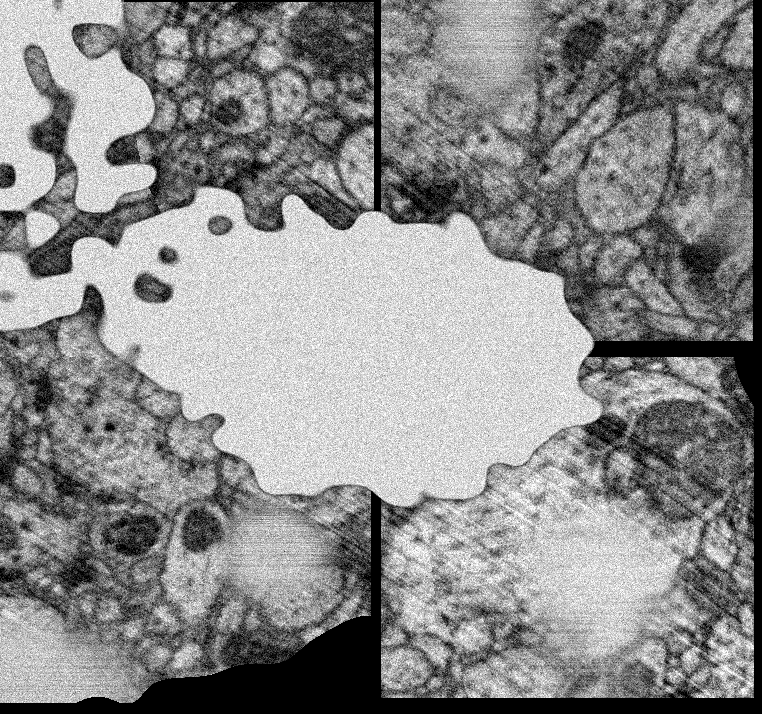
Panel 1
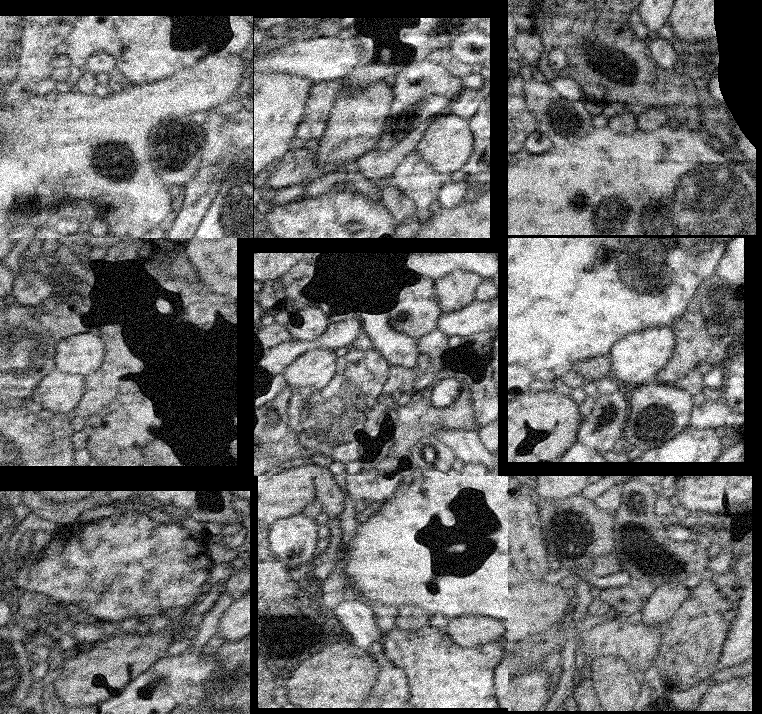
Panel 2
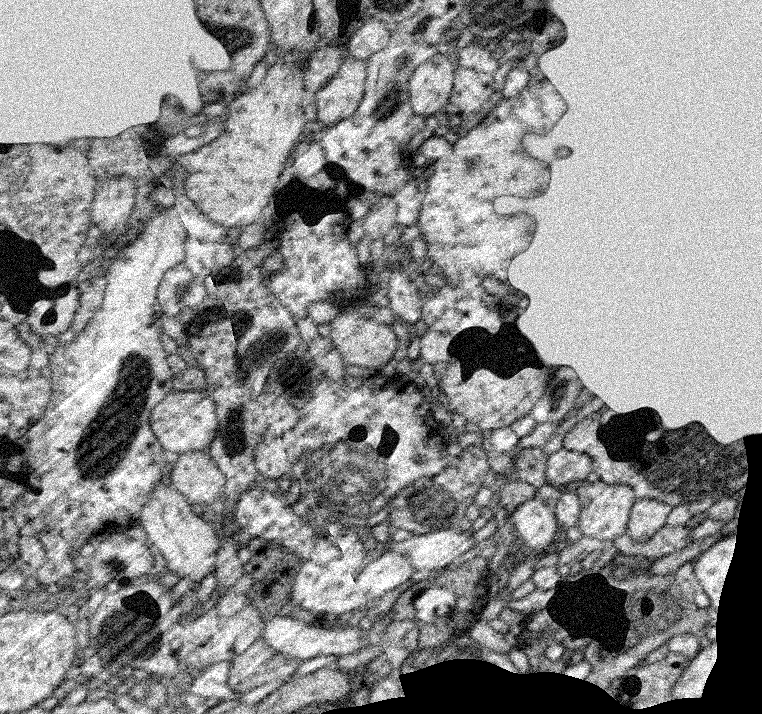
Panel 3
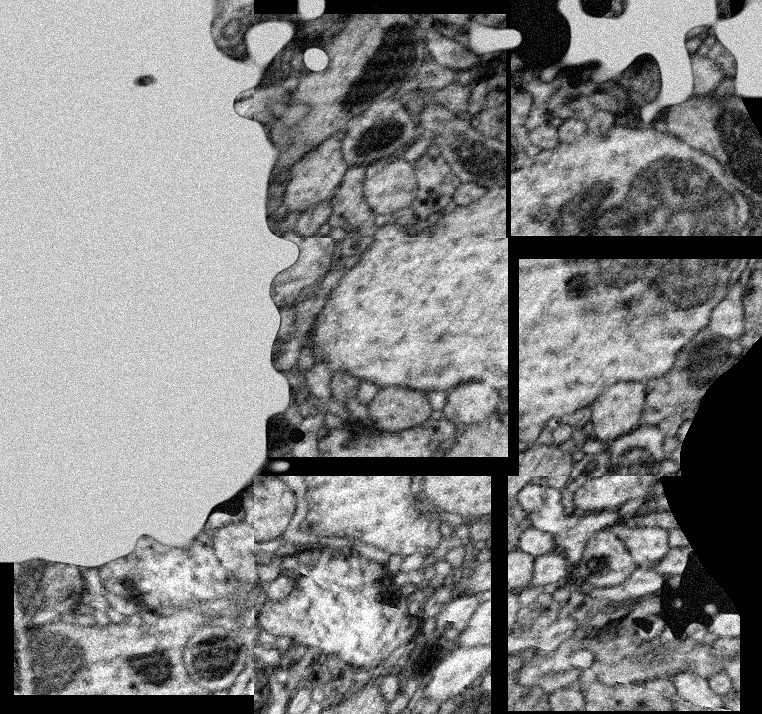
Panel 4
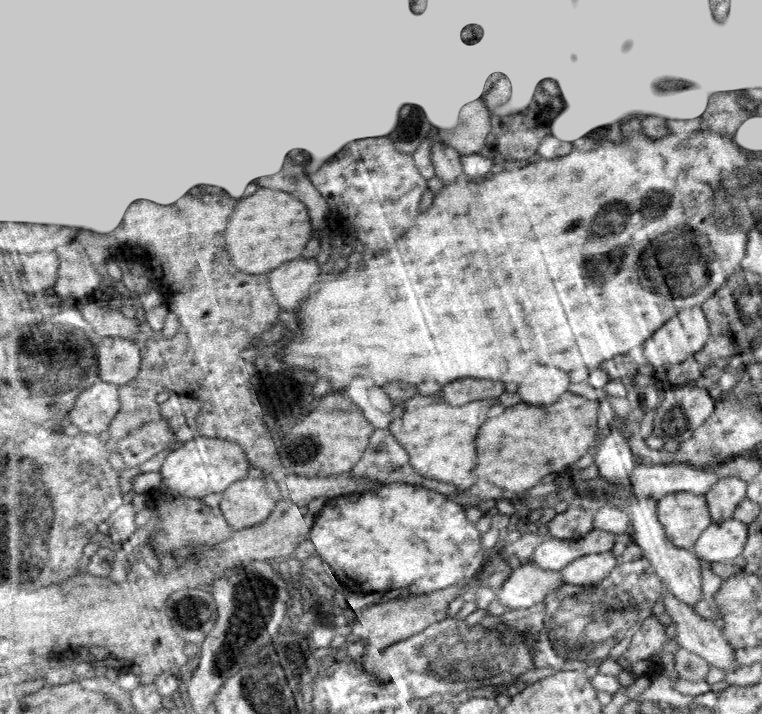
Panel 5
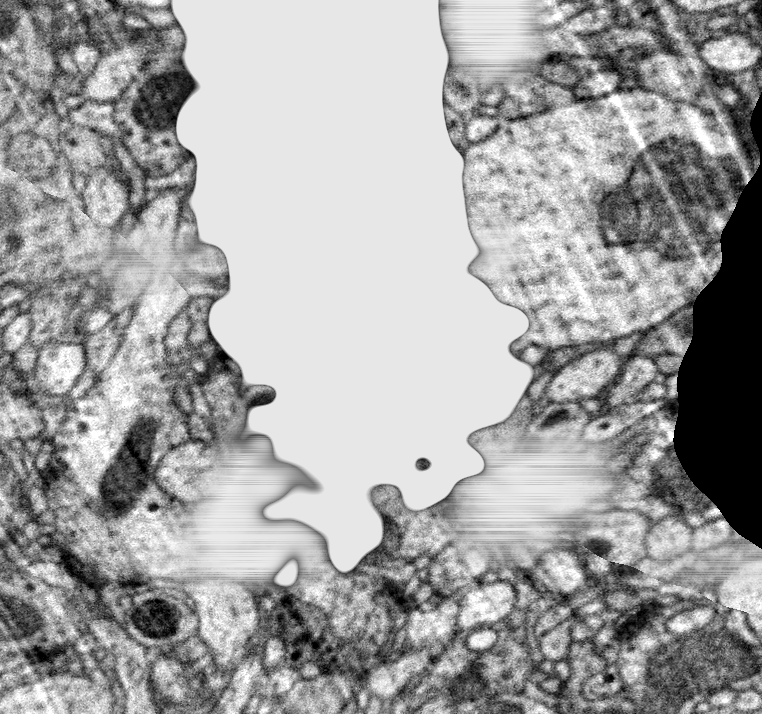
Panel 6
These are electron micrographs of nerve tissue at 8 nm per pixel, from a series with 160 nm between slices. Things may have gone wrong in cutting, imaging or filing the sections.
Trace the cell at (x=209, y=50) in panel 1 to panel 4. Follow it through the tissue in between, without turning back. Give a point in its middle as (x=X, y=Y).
(x=602, y=494)

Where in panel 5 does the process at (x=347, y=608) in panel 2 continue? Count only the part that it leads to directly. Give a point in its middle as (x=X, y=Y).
(x=378, y=407)

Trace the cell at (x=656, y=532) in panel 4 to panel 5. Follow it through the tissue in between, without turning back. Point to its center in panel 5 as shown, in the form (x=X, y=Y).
(x=722, y=498)

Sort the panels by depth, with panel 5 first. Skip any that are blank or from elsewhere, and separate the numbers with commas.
5, 2, 4, 1, 6, 3

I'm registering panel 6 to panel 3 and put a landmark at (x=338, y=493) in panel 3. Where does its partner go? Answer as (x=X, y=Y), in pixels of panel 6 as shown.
(x=372, y=563)

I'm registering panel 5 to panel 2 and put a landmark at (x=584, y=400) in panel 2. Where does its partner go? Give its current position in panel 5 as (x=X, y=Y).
(x=616, y=397)

